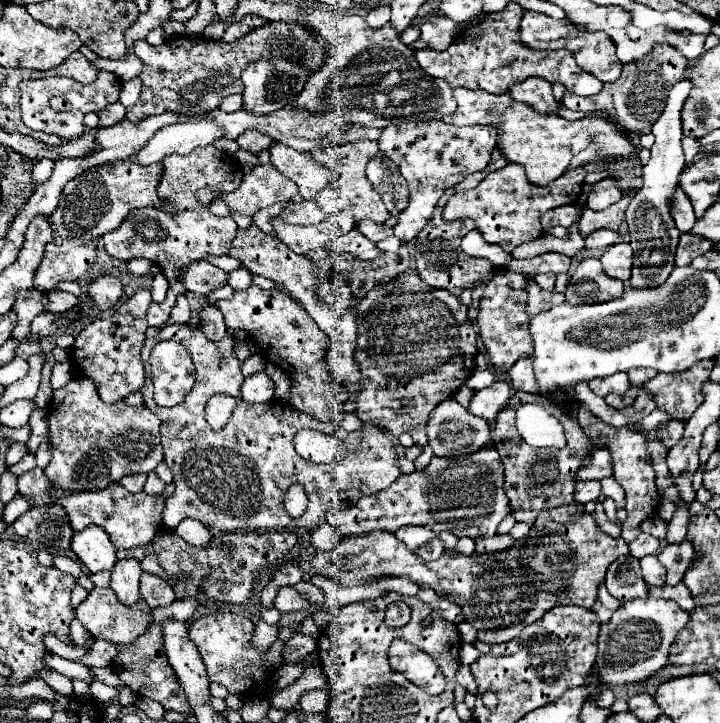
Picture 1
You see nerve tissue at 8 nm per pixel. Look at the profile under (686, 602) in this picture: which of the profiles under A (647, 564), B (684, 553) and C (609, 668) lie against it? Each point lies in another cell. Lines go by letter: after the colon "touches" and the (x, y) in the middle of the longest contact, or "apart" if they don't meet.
A: touches (656, 586)
B: touches (673, 585)
C: touches (673, 600)

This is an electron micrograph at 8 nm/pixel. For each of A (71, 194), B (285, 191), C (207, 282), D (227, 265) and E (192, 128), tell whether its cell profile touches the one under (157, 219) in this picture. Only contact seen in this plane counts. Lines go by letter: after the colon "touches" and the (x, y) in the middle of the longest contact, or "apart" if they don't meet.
A: touches (127, 215)
B: touches (215, 191)
C: touches (187, 269)
D: touches (215, 255)
E: touches (187, 153)

